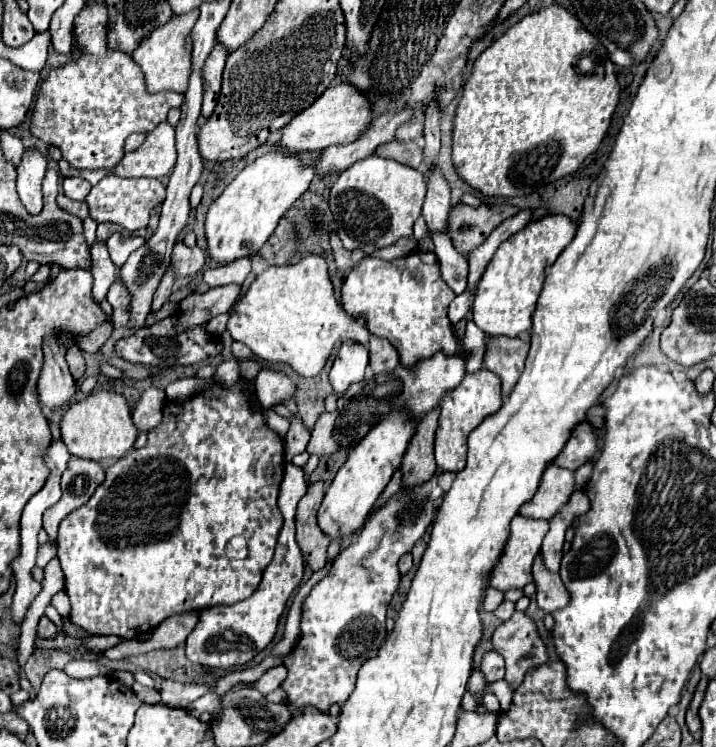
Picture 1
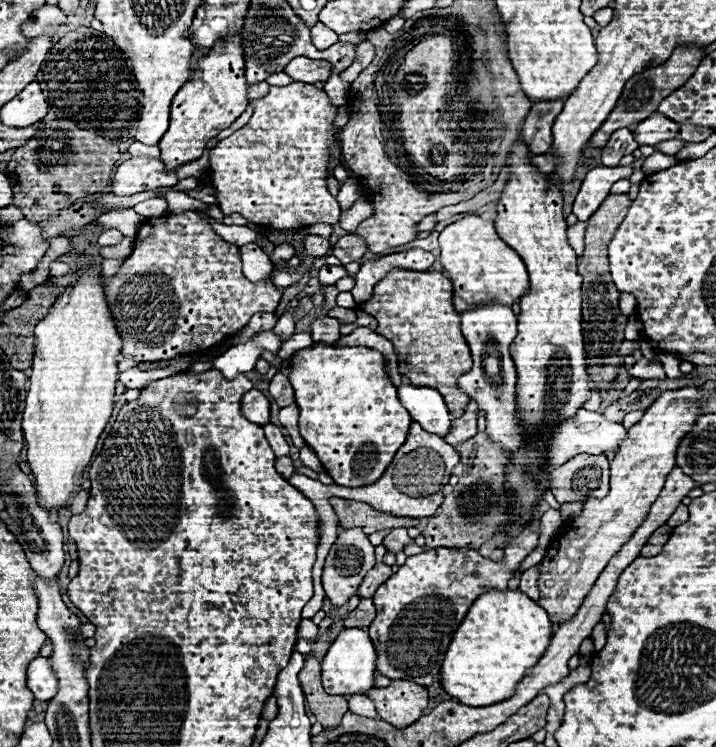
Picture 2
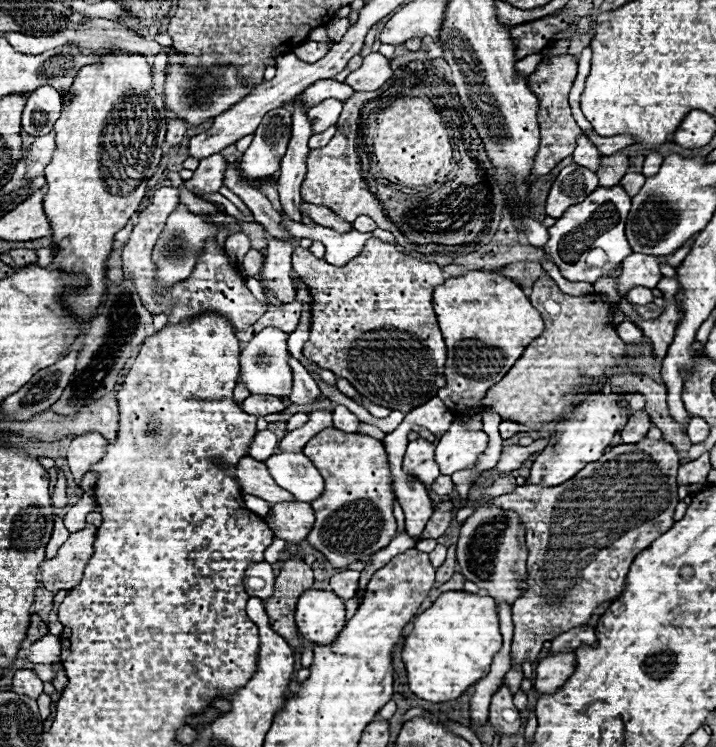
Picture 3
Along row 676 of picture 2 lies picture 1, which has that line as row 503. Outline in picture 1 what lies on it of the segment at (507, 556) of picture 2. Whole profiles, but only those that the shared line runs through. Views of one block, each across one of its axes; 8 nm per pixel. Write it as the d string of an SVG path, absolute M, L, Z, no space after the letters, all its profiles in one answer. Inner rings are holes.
M434 476L414 492L392 496L384 508L370 514L356 542L338 554L328 576L310 590L302 602L298 644L284 658L288 676L280 684L296 712L312 706L326 714L332 704L344 704L350 698L360 666L376 656L386 640L386 610L400 582L398 560L434 522L442 494Z

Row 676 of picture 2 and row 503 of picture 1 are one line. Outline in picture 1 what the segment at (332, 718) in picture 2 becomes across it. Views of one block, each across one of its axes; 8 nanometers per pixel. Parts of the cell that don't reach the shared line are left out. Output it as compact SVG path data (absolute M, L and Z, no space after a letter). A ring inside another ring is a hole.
M324 482L310 484L296 512L296 540L304 554L304 560L312 570L324 568L328 558L326 550L328 550L330 538L318 528L318 522L316 522L316 512L320 508L324 492L326 492Z

